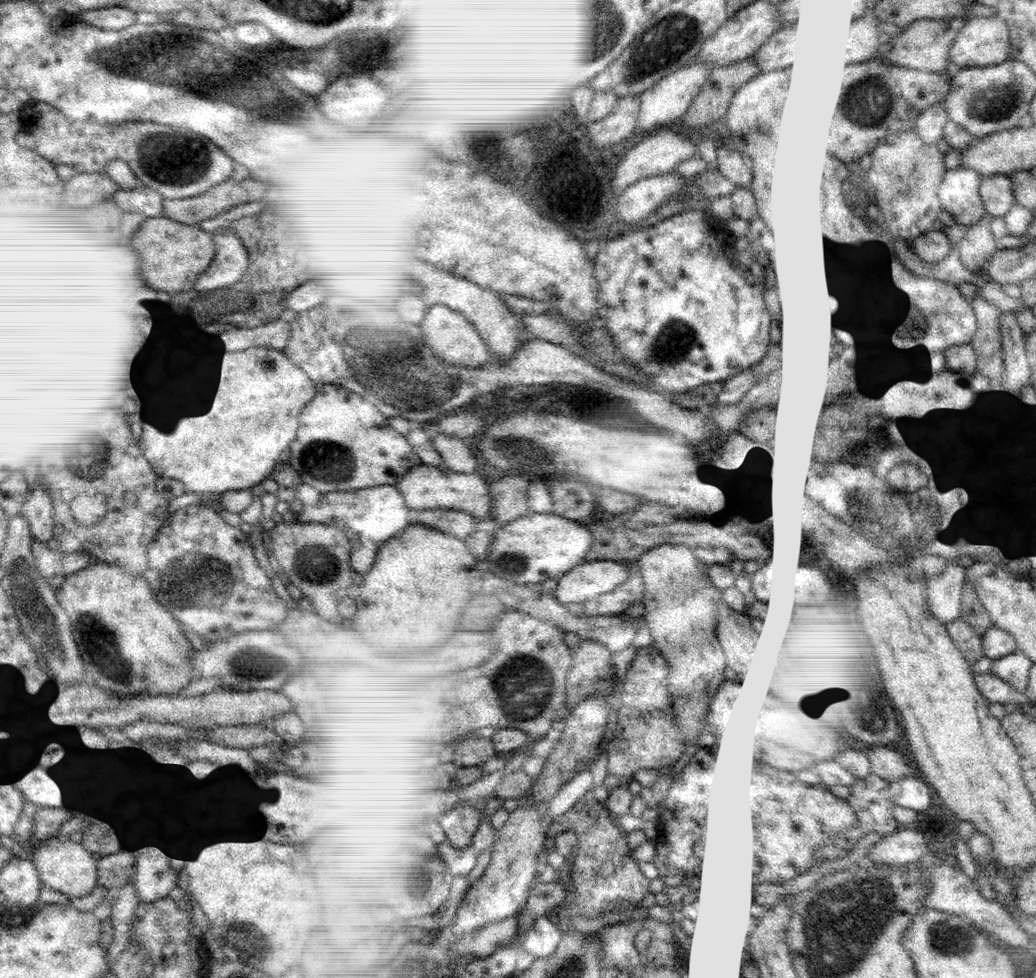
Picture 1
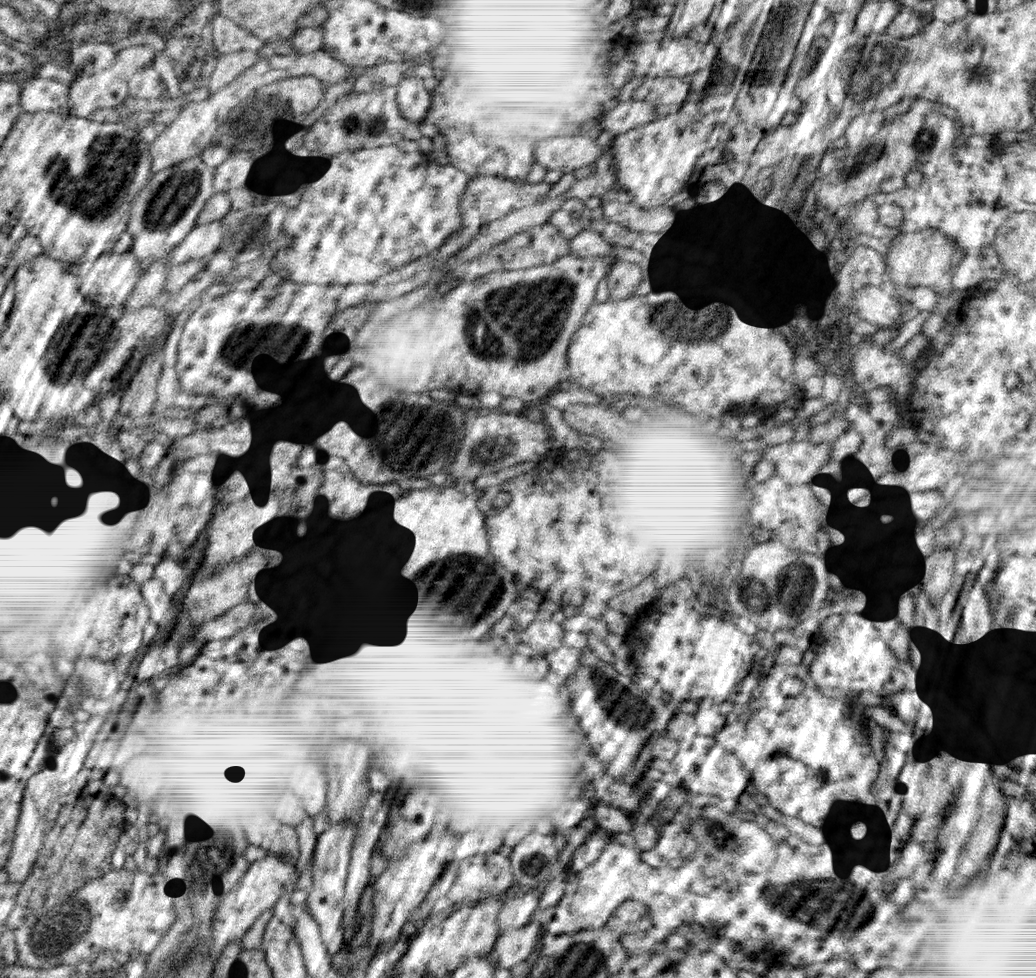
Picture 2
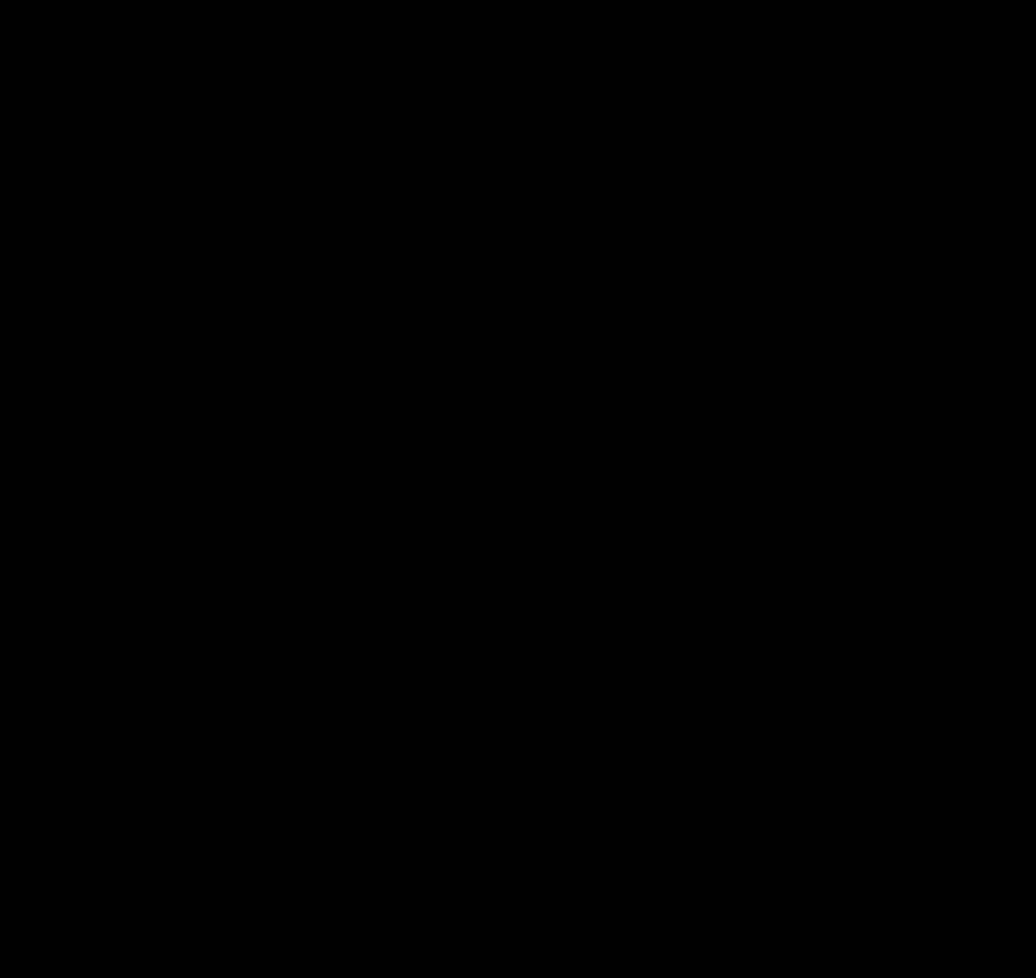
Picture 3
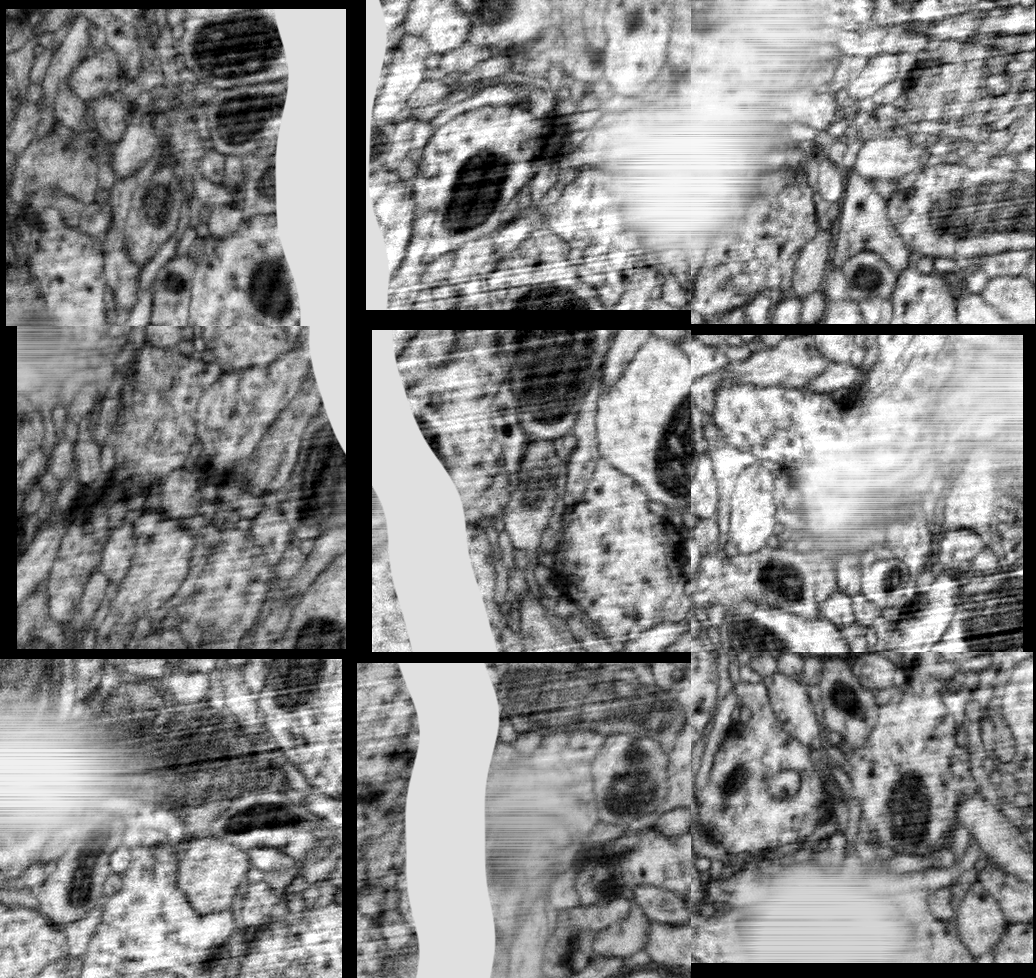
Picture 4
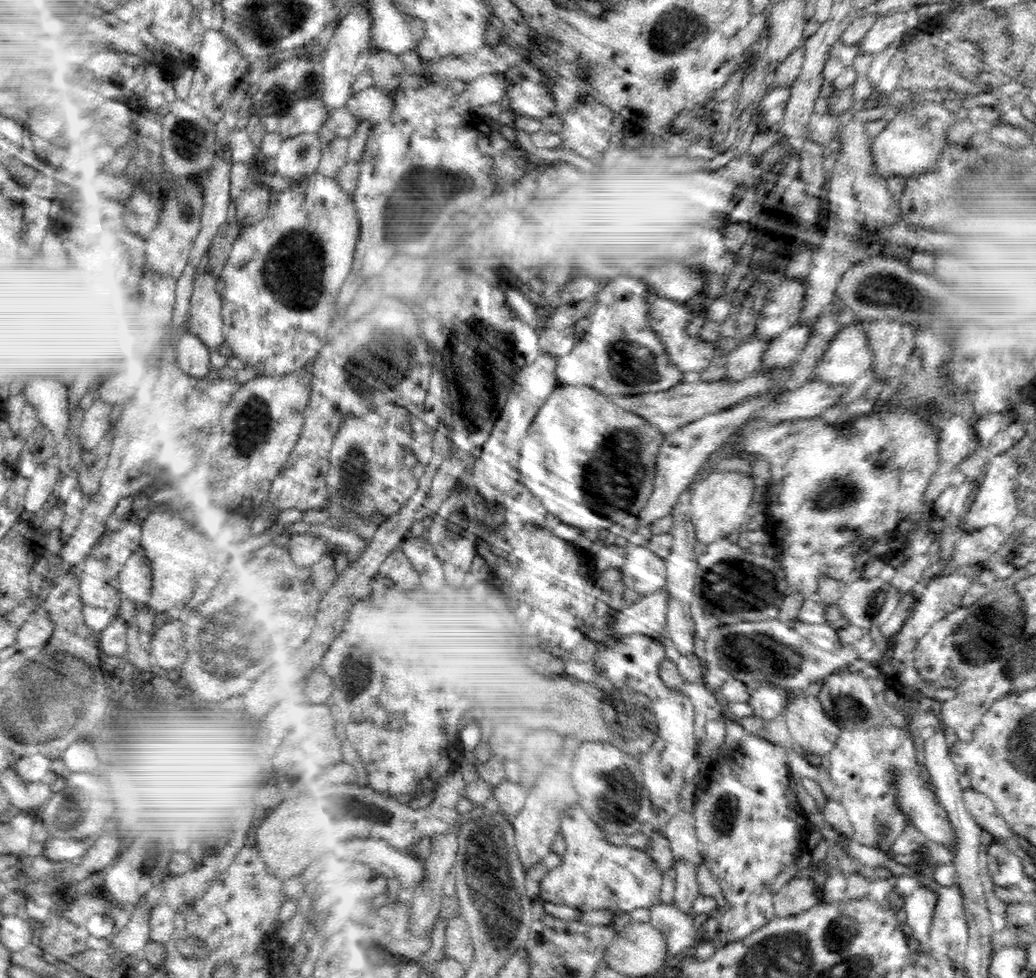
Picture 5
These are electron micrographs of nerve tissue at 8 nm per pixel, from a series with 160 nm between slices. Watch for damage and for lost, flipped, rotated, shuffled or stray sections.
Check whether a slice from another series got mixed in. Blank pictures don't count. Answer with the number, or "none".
1

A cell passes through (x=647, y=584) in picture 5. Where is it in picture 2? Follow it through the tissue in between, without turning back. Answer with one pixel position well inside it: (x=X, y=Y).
(x=546, y=636)

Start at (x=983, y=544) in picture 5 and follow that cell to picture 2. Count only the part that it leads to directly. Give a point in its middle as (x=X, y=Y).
(x=513, y=915)

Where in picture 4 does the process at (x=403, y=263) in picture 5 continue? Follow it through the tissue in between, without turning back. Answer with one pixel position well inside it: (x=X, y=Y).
(x=470, y=256)

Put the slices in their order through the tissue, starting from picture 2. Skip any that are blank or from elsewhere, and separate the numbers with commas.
2, 4, 5

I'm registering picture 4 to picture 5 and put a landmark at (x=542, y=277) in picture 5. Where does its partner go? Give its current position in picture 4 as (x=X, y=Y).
(x=617, y=230)

